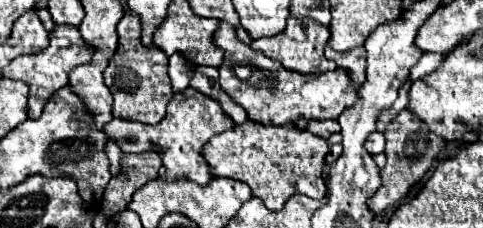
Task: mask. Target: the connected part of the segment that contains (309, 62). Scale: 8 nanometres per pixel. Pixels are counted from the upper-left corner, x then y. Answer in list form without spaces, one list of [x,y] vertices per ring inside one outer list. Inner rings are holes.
[[[288,17],[288,25],[282,33],[274,35],[274,37],[262,37],[258,41],[252,41],[250,47],[262,51],[270,59],[280,61],[282,67],[288,69],[288,71],[308,75],[308,73],[324,73],[324,71],[334,71],[336,69],[336,63],[328,61],[324,57],[324,47],[326,47],[328,39],[330,39],[328,27],[322,27],[320,23],[310,23],[310,19],[292,19],[292,17]]]

